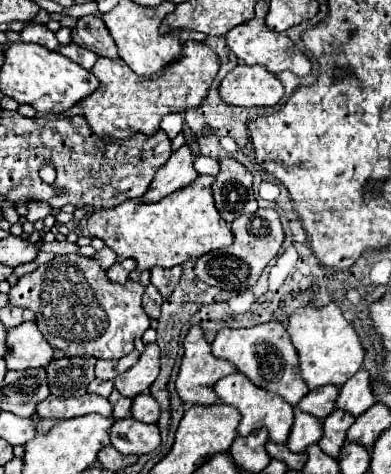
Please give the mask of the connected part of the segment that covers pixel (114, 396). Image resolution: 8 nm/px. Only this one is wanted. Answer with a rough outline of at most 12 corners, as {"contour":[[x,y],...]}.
{"contour":[[116,389],[110,393],[114,417],[130,415],[132,399],[122,397]]}

